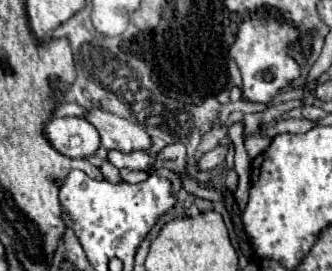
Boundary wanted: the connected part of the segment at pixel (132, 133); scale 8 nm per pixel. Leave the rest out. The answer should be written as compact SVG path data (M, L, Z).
M94 108L90 110L86 120L98 128L102 136L102 146L106 150L120 150L128 154L136 150L148 152L152 146L152 138L146 134L146 130L142 130L140 126L136 126L126 118Z

